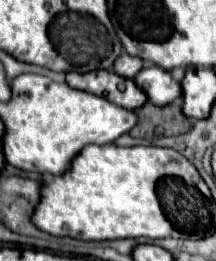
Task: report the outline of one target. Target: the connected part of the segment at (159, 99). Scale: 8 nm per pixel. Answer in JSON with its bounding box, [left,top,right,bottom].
[134,66,182,106]

